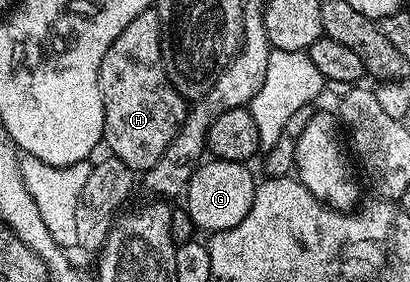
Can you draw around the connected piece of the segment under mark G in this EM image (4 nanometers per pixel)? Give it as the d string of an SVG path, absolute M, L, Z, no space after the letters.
M216 158L207 160L198 165L194 175L191 177L187 188L184 192L184 208L191 217L192 224L195 228L206 230L206 233L220 232L228 230L230 227L237 226L238 223L246 217L250 206L254 201L256 194L257 180L254 179L250 168L245 162L232 160L218 160Z

